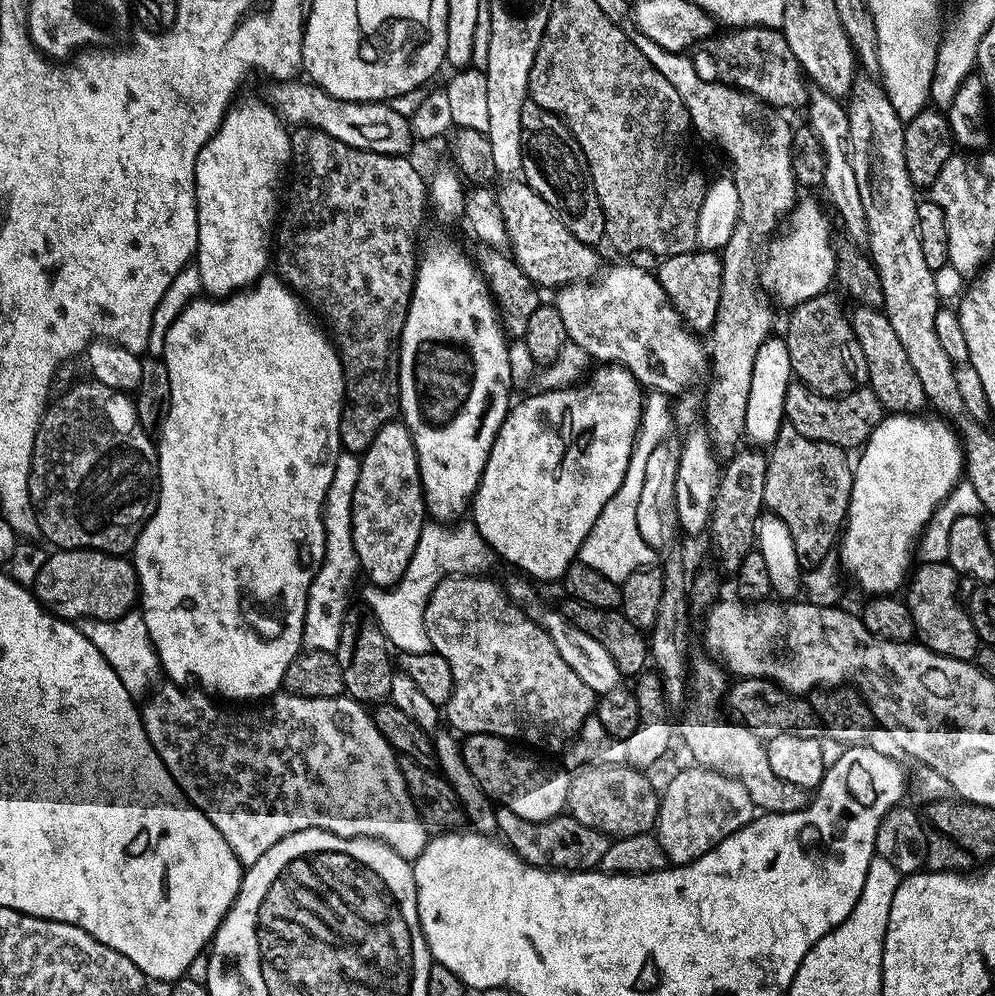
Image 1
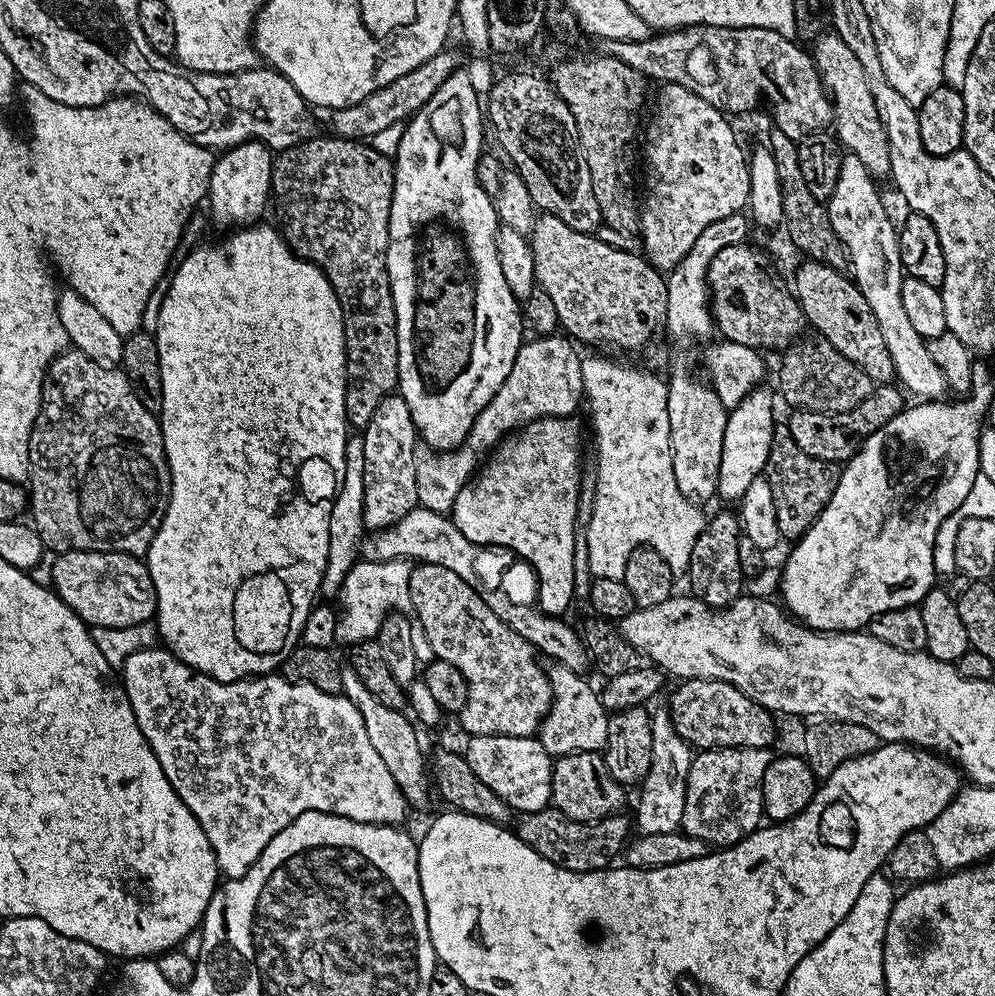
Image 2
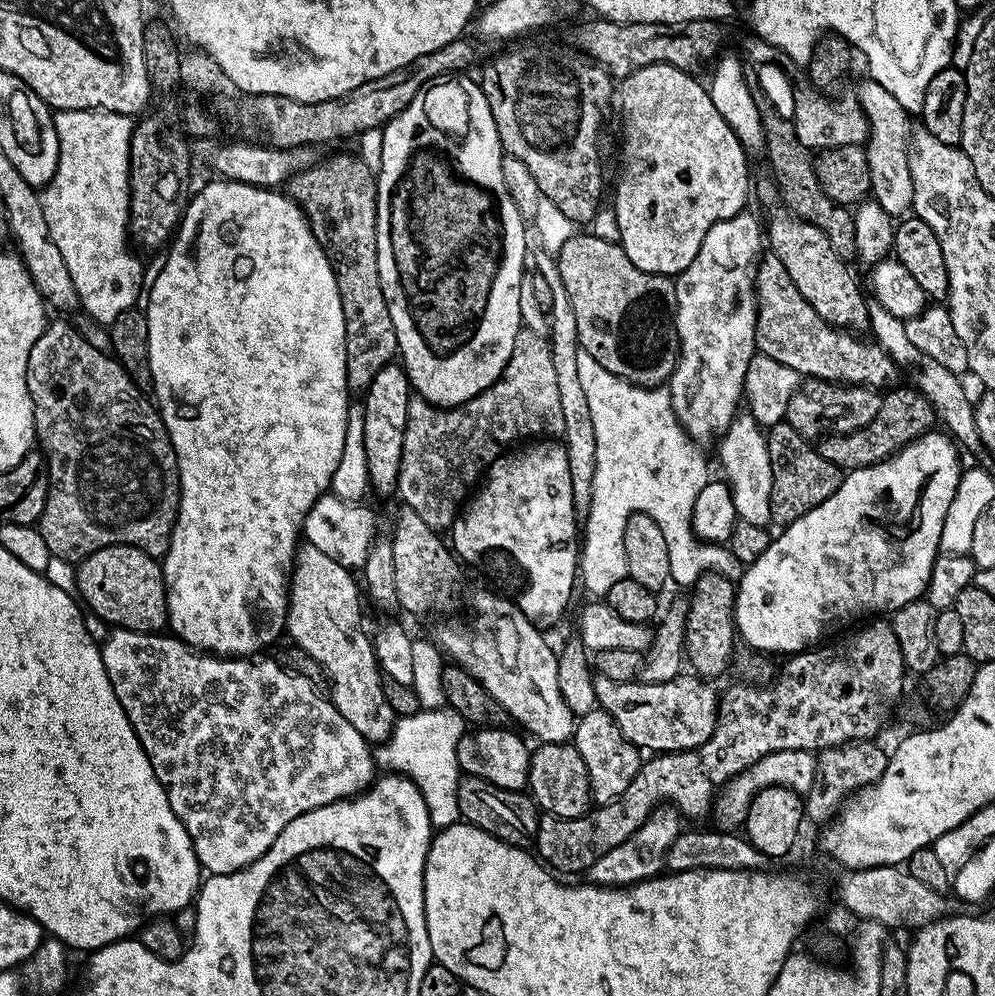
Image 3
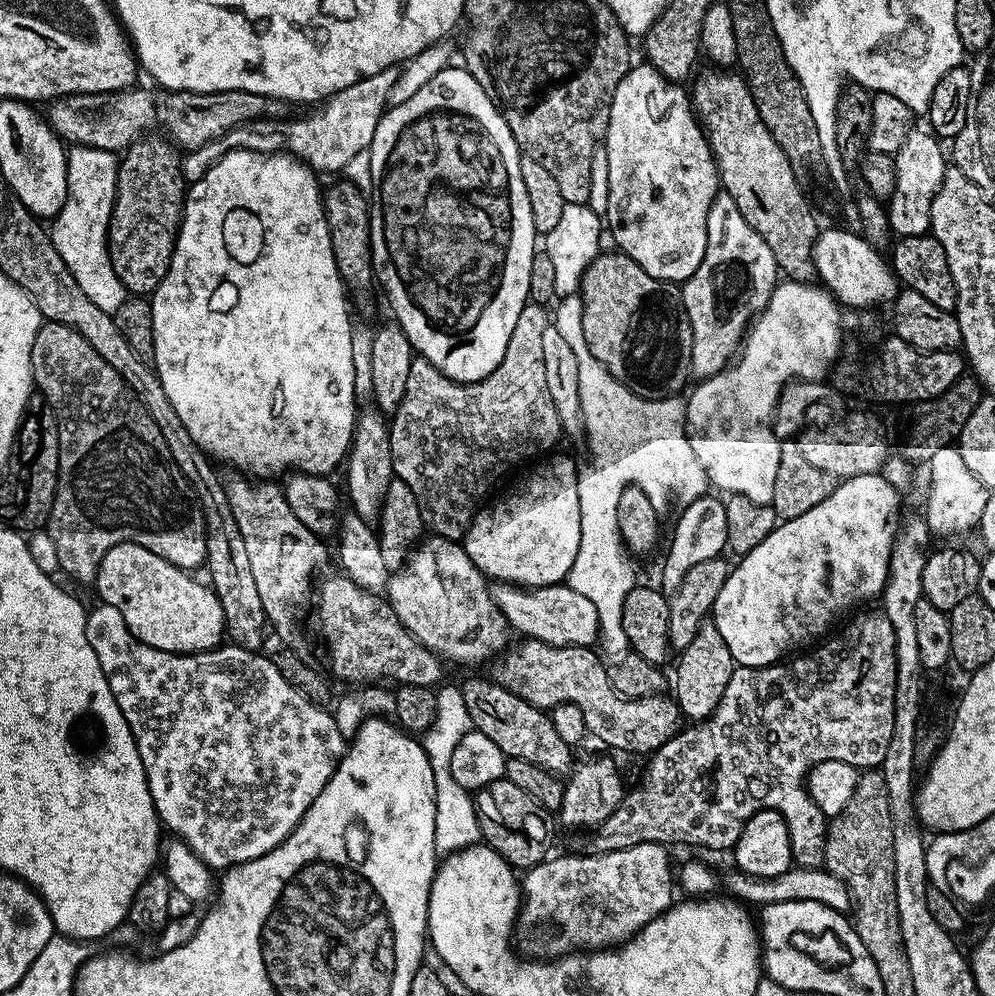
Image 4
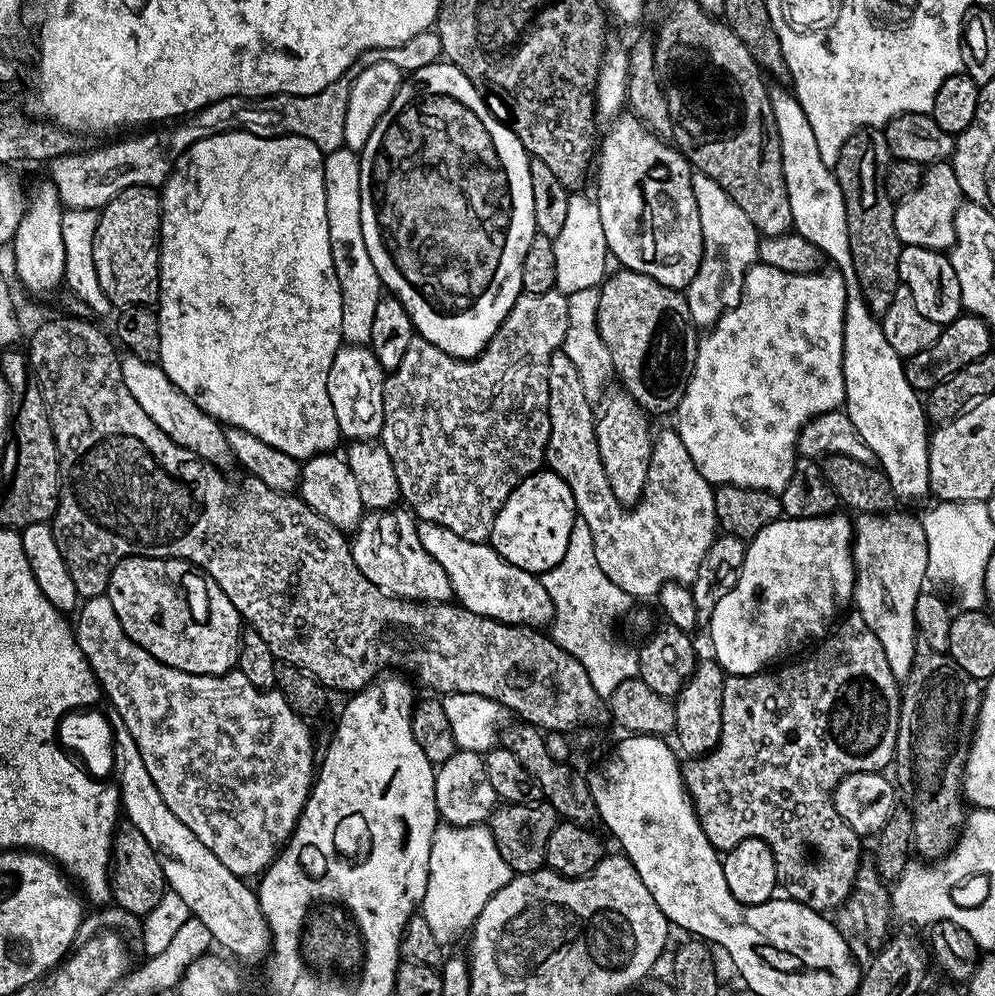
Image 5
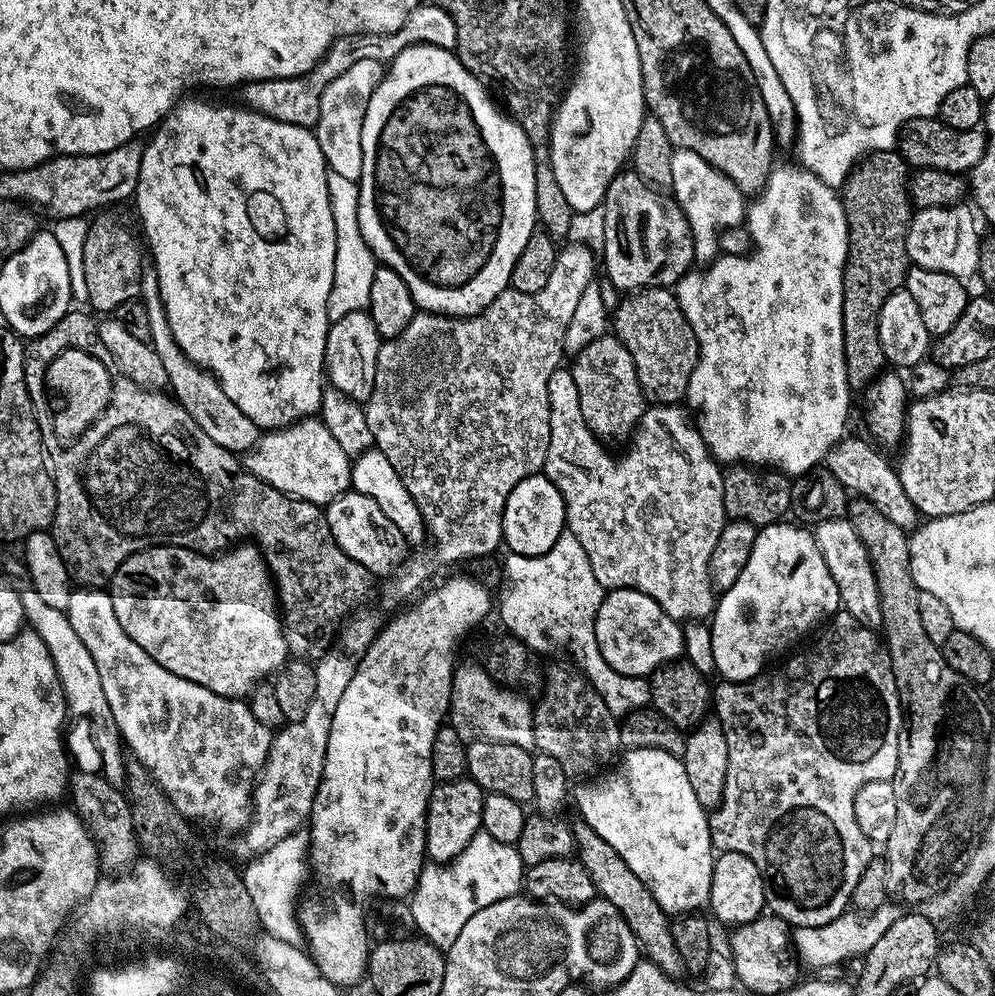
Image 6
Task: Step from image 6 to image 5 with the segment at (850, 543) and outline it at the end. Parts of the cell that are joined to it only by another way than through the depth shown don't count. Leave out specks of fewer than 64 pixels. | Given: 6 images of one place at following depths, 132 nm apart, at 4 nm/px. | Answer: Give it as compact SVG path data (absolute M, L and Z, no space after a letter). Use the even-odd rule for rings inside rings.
M893 510L890 512L862 512L855 517L854 531L852 533L852 561L856 567L856 590L854 593L854 608L858 615L866 622L866 626L870 626L870 630L874 630L878 642L882 642L882 650L886 650L886 663L890 665L890 674L894 674L894 678L898 682L902 682L909 674L916 657L916 646L918 643L918 633L916 630L916 619L914 618L914 602L918 602L918 594L925 591L926 581L928 580L928 555L926 554L926 530L924 529L924 521L919 515L913 514L908 510Z

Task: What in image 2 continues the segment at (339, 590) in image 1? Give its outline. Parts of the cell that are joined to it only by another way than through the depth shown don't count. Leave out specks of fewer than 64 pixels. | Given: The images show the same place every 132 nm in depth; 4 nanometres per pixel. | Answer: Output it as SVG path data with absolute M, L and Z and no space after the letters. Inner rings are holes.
M360 434L348 437L346 446L346 474L342 478L340 488L336 492L336 501L330 510L330 550L324 577L320 583L320 592L323 595L335 597L344 579L353 564L358 559L358 551L362 546L362 537L365 535L364 527L364 438Z

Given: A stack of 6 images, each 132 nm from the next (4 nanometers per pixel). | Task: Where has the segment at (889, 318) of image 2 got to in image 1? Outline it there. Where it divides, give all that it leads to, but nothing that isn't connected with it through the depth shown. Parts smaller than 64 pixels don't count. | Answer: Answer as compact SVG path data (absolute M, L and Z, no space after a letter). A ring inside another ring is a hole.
M819 90L811 93L806 105L808 112L807 127L818 134L818 142L822 142L822 150L826 154L826 178L823 191L828 191L827 203L832 203L831 211L840 215L844 228L848 231L847 239L852 242L864 242L868 238L866 226L866 210L862 210L862 194L858 194L858 178L854 178L854 166L852 165L852 149L848 147L848 135L850 134L850 122L848 121L848 109L837 97L829 92Z

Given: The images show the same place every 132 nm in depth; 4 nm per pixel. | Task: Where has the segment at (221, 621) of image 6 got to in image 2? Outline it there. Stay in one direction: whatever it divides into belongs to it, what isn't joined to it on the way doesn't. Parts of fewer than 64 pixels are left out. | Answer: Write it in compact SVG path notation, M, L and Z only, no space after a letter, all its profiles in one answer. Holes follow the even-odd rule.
M62 552L55 559L56 561L52 564L50 587L58 598L62 598L62 602L66 602L66 606L70 606L70 610L74 610L74 614L78 614L78 618L84 620L85 624L92 628L125 628L126 626L134 626L135 624L149 623L155 617L156 595L154 594L154 586L148 573L148 565L141 557L131 556L125 552Z

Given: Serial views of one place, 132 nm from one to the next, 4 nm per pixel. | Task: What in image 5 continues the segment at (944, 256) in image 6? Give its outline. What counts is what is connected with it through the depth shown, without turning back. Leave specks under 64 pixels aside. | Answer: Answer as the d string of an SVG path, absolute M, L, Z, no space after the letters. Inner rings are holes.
M929 163L924 168L918 190L906 194L894 207L894 230L898 230L901 245L926 246L937 250L951 249L956 242L954 234L954 214L962 203L962 193L958 178L951 163Z

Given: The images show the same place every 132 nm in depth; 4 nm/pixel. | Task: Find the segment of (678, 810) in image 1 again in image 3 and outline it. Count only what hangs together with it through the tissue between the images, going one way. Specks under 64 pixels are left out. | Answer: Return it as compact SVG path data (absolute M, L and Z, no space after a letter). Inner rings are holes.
M778 750L754 762L754 766L739 772L734 779L728 781L723 788L717 791L710 813L711 819L716 819L715 827L720 830L739 829L748 817L752 799L772 784L786 786L790 790L806 794L818 780L816 762L817 757L806 750Z

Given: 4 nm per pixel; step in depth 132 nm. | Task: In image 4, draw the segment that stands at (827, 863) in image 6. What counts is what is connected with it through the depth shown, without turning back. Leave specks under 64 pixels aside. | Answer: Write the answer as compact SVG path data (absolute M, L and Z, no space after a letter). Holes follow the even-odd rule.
M861 611L857 620L849 619L843 625L844 633L833 640L825 639L824 648L813 647L809 656L797 655L797 660L789 659L787 662L767 664L765 668L741 668L733 667L732 677L726 686L726 694L722 694L722 702L712 711L712 715L706 720L701 720L695 726L685 727L677 731L676 735L651 753L648 769L640 780L636 789L629 791L624 800L604 822L598 825L591 834L584 834L580 844L589 856L601 856L610 854L614 850L626 850L630 846L639 844L693 844L696 848L709 848L712 852L720 852L723 848L735 849L736 839L742 834L742 826L764 808L774 808L782 814L786 826L790 830L790 846L792 847L792 859L798 868L819 868L824 862L824 840L828 837L828 820L818 810L818 806L810 798L806 783L809 771L817 764L827 760L841 760L858 770L876 770L886 758L886 750L890 746L890 734L894 734L894 694L896 693L896 647L894 646L894 626L890 626L890 618L883 611Z

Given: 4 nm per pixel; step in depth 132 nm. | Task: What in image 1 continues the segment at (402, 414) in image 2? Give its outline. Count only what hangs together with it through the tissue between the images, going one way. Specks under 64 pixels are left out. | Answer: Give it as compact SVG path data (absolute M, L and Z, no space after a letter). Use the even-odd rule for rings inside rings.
M392 420L360 456L358 486L354 486L352 503L352 537L358 554L360 572L368 575L367 583L377 588L393 588L406 574L414 546L426 523L424 488L420 485L420 467L416 447L407 426Z

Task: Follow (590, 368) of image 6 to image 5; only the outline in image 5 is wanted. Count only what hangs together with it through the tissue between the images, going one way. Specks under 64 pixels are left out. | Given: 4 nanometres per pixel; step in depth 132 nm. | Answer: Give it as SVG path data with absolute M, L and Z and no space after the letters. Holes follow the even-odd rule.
M609 391L603 401L604 409L599 409L595 417L596 441L598 454L602 462L602 470L606 470L606 482L610 482L610 490L614 490L614 498L625 506L635 506L640 503L646 490L648 467L652 461L652 446L654 431L648 425L649 413L628 392Z

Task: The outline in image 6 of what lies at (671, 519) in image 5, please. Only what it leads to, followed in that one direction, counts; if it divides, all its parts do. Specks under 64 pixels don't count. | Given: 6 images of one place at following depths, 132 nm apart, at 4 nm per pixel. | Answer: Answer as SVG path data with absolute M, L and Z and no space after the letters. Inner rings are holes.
M567 367L556 368L554 374L550 374L548 397L550 398L550 446L542 472L550 478L550 482L554 482L554 486L558 486L562 494L566 512L564 523L567 531L572 532L574 538L578 538L578 542L582 542L582 550L586 550L586 558L590 558L590 570L594 570L594 578L598 578L598 582L605 590L633 588L642 594L650 594L650 598L654 598L654 602L658 602L658 606L662 606L662 610L666 610L666 614L670 614L670 618L675 620L681 622L707 621L716 611L718 599L718 593L712 586L708 567L710 566L710 554L714 554L714 546L718 543L718 534L722 534L726 523L722 502L724 473L721 465L708 452L706 442L700 431L696 429L695 423L690 422L689 413L680 404L652 404L645 407L642 418L630 437L628 442L630 444L624 452L624 457L621 460L615 460L614 457L608 456L607 450L604 449L607 447L586 426L582 418L582 410L578 406L578 386L574 386L574 378Z

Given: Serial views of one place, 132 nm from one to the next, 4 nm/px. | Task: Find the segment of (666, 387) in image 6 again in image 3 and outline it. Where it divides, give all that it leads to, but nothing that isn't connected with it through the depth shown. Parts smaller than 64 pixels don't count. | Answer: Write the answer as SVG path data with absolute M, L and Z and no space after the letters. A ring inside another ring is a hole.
M581 234L571 236L558 253L558 263L562 283L566 288L566 294L569 295L570 305L573 306L574 315L577 319L577 338L583 355L594 358L594 362L606 366L606 370L610 370L610 374L614 374L623 380L629 380L632 384L637 384L643 388L658 388L667 385L668 379L672 377L672 371L676 369L676 359L680 357L680 339L676 329L675 283L669 277L659 276L653 272L643 272L638 266L634 266L634 262L627 257L619 243L613 242L611 244L610 241L603 240L600 236L581 236Z

